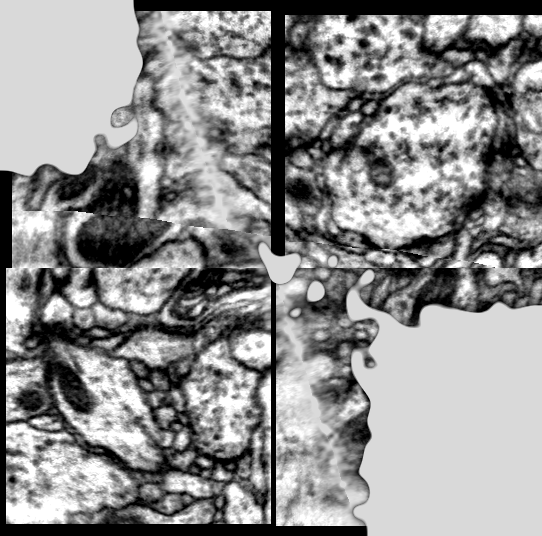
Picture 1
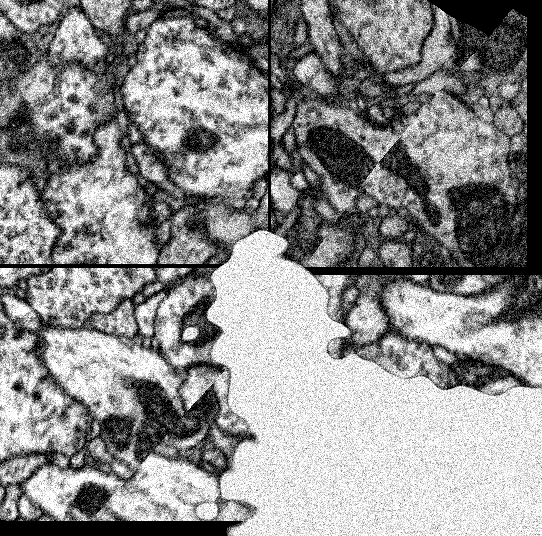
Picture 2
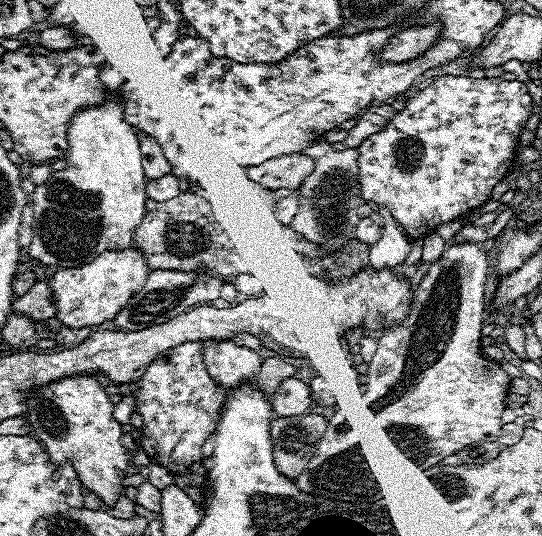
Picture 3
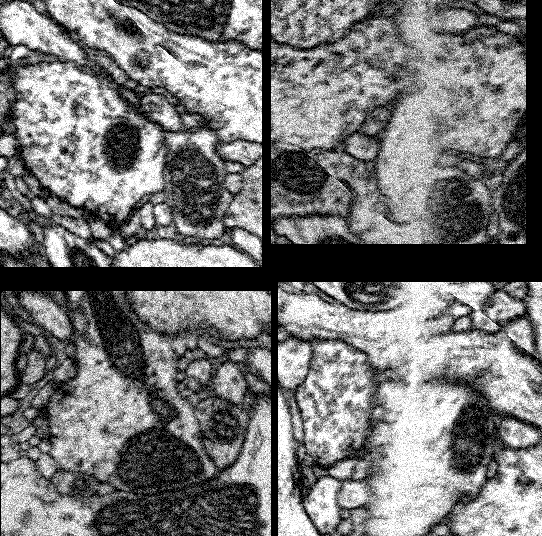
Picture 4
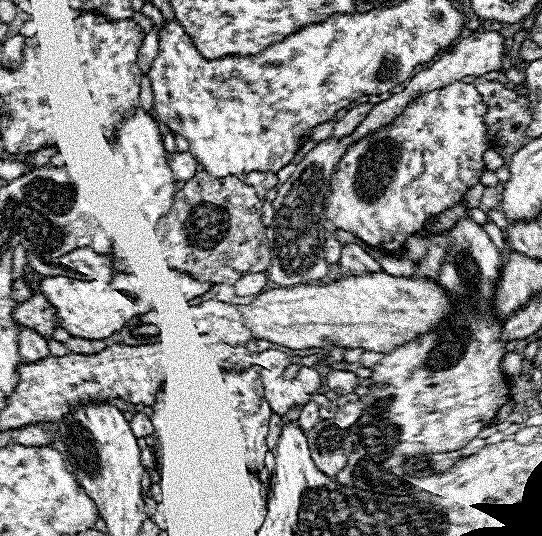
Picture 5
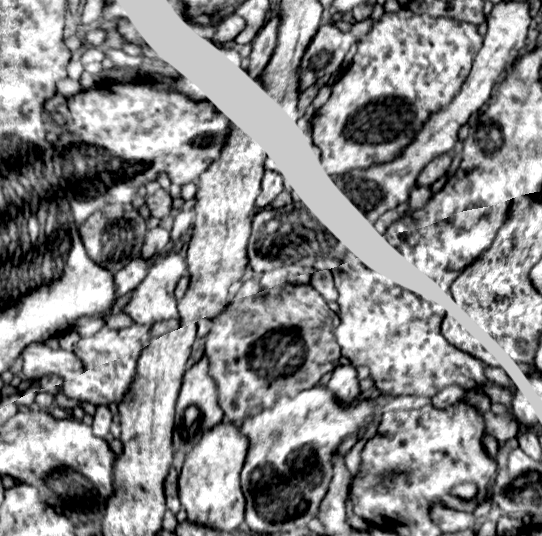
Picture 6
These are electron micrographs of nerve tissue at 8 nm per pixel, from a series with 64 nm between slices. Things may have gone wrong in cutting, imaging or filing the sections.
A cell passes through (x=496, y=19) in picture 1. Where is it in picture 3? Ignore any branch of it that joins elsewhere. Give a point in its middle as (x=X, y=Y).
(x=521, y=39)

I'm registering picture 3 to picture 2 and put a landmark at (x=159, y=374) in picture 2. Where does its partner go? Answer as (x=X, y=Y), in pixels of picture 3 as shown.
(x=126, y=215)

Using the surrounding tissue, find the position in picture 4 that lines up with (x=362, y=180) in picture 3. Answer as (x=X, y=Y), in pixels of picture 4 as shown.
(x=164, y=167)

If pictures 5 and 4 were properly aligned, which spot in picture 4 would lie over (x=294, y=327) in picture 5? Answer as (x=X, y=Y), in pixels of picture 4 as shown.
(x=233, y=318)

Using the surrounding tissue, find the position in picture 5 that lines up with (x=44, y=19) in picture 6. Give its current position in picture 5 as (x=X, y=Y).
(x=537, y=456)

